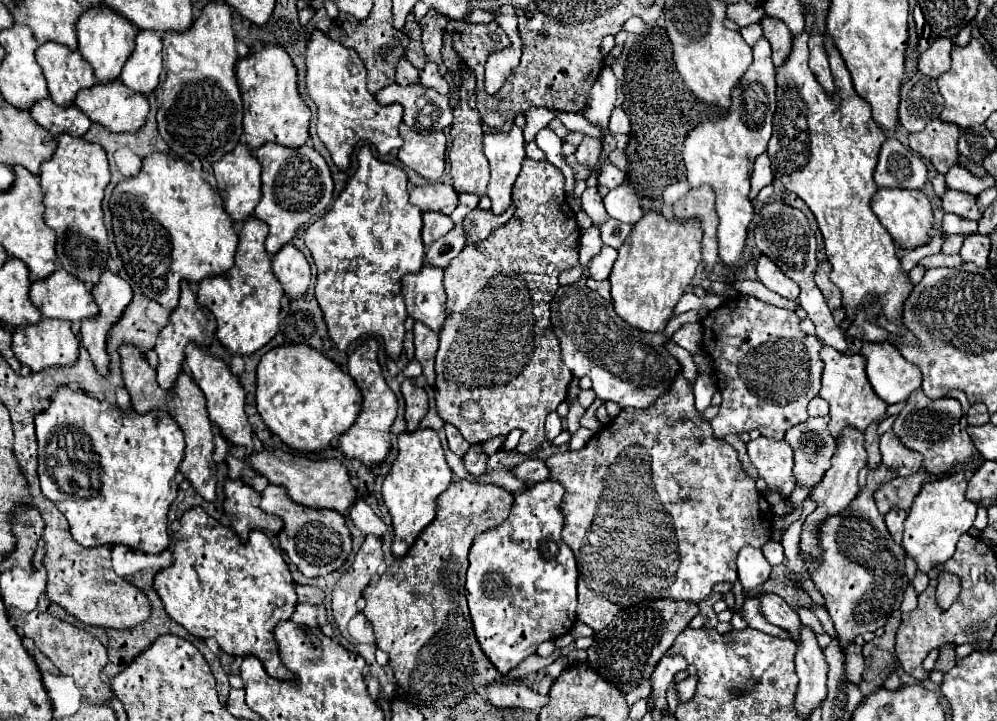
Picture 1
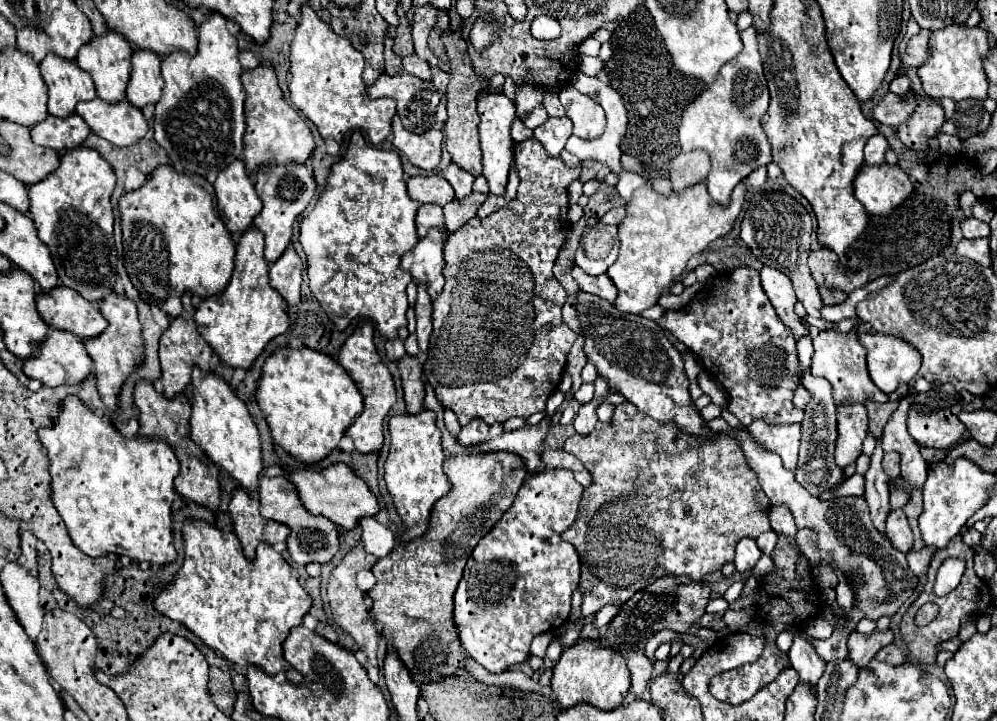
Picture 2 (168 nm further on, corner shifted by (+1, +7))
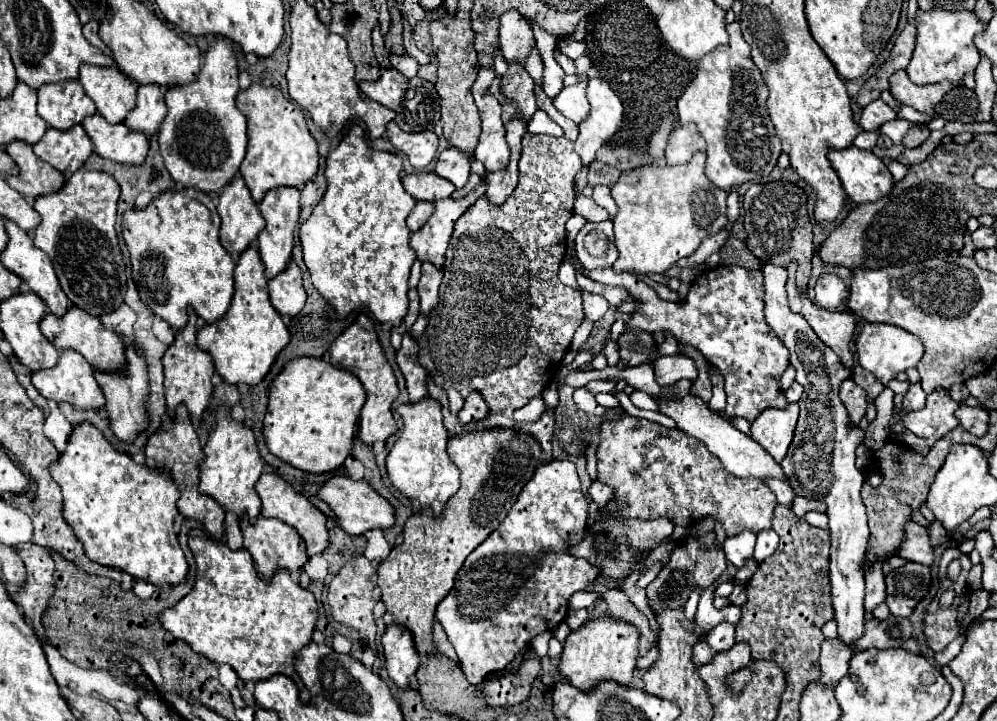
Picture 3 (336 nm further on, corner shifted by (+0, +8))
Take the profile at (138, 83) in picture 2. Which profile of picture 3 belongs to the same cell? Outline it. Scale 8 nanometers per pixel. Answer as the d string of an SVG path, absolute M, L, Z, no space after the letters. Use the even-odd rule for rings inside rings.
M156 84L140 86L136 98L136 110L132 110L126 118L126 126L134 132L142 132L146 136L156 136L160 122L166 118L164 104L164 88Z

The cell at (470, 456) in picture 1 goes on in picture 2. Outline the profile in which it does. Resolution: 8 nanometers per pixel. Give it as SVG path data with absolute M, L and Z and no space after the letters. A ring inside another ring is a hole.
M471 421L471 423L467 423L461 429L461 433L459 433L459 443L463 447L477 445L477 443L483 443L487 439L489 439L489 427L483 421Z

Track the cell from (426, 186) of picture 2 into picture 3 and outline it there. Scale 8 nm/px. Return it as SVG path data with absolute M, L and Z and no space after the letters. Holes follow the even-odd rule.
M416 172L408 174L402 178L404 190L414 198L414 200L428 200L436 202L442 198L448 198L456 188L452 182L440 178L434 172Z

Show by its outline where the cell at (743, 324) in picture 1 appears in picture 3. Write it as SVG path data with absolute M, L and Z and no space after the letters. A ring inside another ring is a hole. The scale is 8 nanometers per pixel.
M570 250L570 260L578 272L592 278L594 282L622 286L630 292L634 302L638 302L638 308L626 322L626 328L644 330L644 332L668 330L672 332L672 336L676 336L678 342L686 342L692 348L700 350L706 362L718 368L726 380L728 416L740 416L752 422L766 406L784 408L788 404L778 388L782 372L790 366L788 350L764 320L762 270L746 270L740 266L724 266L724 264L704 270L692 282L686 304L678 304L678 302L660 300L650 286L632 278L632 274L616 274L610 266L604 266L600 270L586 270L576 258L574 250Z

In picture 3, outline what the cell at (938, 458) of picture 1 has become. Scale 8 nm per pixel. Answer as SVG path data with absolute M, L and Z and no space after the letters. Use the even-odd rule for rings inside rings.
M940 388L928 394L926 408L922 410L910 410L906 414L900 414L900 422L916 436L924 438L928 446L932 446L936 440L946 436L950 430L958 426L958 420L954 416L956 408L960 404L950 398L950 394Z

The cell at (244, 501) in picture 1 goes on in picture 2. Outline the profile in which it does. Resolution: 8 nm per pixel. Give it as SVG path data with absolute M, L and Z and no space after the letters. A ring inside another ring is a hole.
M241 487L231 495L229 515L233 519L233 531L239 537L247 559L255 559L255 547L259 541L273 545L277 541L285 541L289 535L289 527L283 523L263 519L259 515L257 499L253 499L247 491L241 491Z

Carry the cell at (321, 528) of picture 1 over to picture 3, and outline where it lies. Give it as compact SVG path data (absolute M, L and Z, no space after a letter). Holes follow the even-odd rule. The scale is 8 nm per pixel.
M264 472L260 476L260 480L256 482L256 492L262 500L262 516L264 518L278 518L284 524L292 526L304 540L306 544L306 552L310 556L314 554L322 554L322 550L326 550L328 546L328 530L326 530L326 516L304 496L300 496L290 482L286 482L282 476L274 474L274 472Z

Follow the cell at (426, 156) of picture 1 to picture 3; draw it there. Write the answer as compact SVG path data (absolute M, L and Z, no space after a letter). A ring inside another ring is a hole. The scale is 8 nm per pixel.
M388 122L386 134L388 134L388 140L392 142L392 146L396 150L404 152L414 168L426 168L436 156L438 136L430 130L418 132L418 134L408 134L408 132L402 132L396 122Z

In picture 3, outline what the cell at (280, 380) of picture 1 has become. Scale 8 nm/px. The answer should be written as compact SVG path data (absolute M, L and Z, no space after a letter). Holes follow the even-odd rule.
M304 356L290 360L270 386L268 412L264 416L266 446L274 456L278 456L280 460L288 462L290 466L302 472L310 472L310 474L334 472L344 466L344 460L352 452L352 442L358 430L358 418L364 402L366 402L366 392L360 380L352 372L336 368L320 358Z

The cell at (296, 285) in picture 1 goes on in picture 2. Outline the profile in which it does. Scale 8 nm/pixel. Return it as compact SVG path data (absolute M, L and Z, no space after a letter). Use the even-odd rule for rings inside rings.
M289 247L269 269L271 287L277 289L289 305L299 303L301 281L303 281L303 263L301 257Z

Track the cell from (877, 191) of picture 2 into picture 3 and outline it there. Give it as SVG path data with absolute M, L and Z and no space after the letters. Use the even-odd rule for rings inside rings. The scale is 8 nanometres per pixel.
M848 146L844 150L828 150L828 160L842 178L842 188L856 202L876 202L894 186L894 178L886 164L868 150Z

